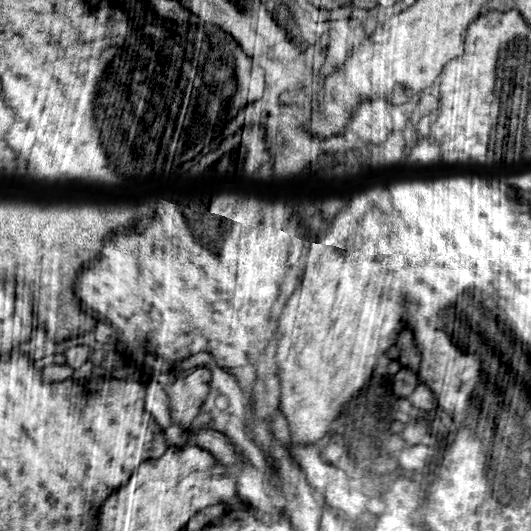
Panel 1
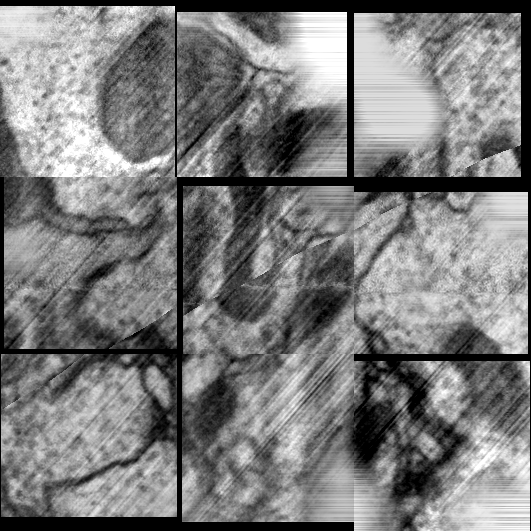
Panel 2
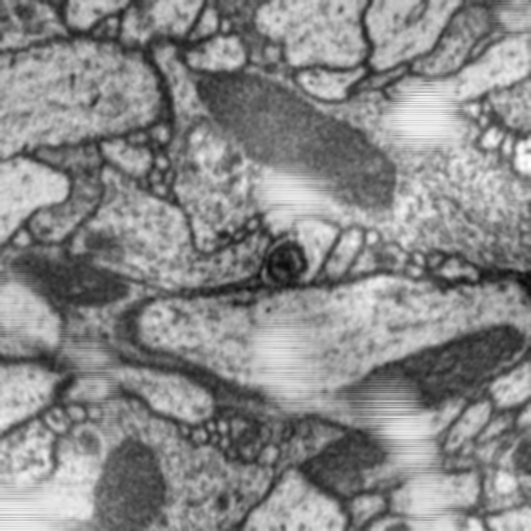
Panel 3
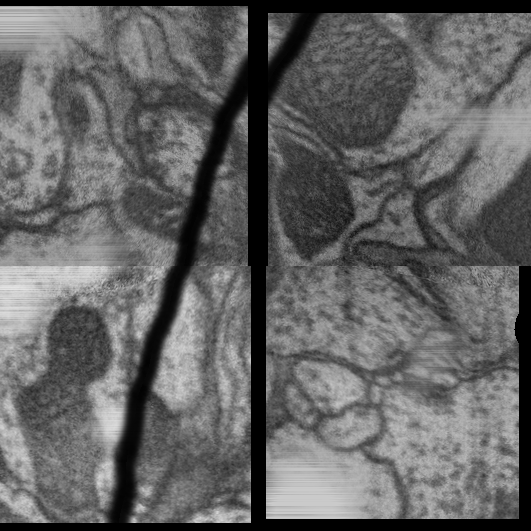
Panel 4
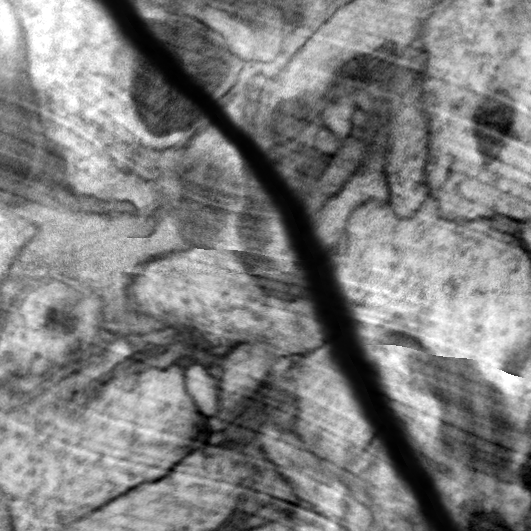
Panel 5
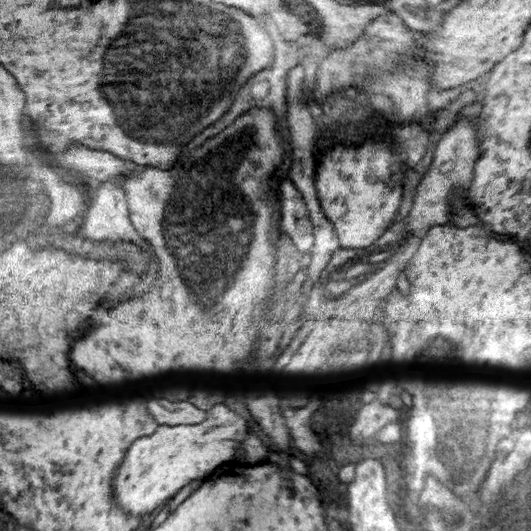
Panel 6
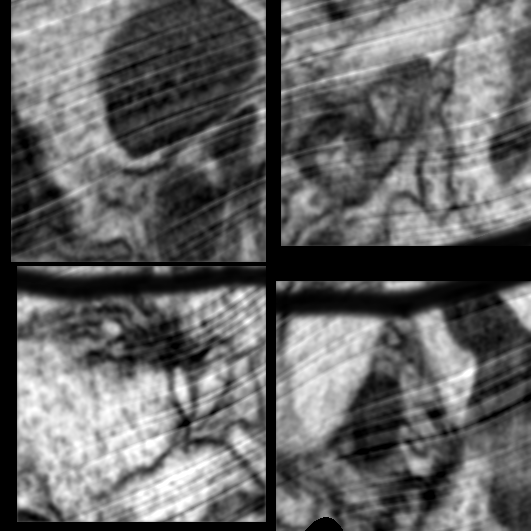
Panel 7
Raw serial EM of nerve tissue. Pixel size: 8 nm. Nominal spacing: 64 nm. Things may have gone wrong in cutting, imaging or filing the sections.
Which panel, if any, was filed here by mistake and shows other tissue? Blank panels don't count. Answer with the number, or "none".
3

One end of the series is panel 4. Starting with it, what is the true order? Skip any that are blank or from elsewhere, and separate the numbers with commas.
4, 6, 1, 7, 5, 2

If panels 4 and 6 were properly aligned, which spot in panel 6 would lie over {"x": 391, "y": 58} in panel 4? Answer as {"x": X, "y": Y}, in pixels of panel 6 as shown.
{"x": 118, "y": 58}

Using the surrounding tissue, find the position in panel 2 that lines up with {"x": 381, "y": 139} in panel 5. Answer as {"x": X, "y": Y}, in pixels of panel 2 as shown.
{"x": 399, "y": 155}

